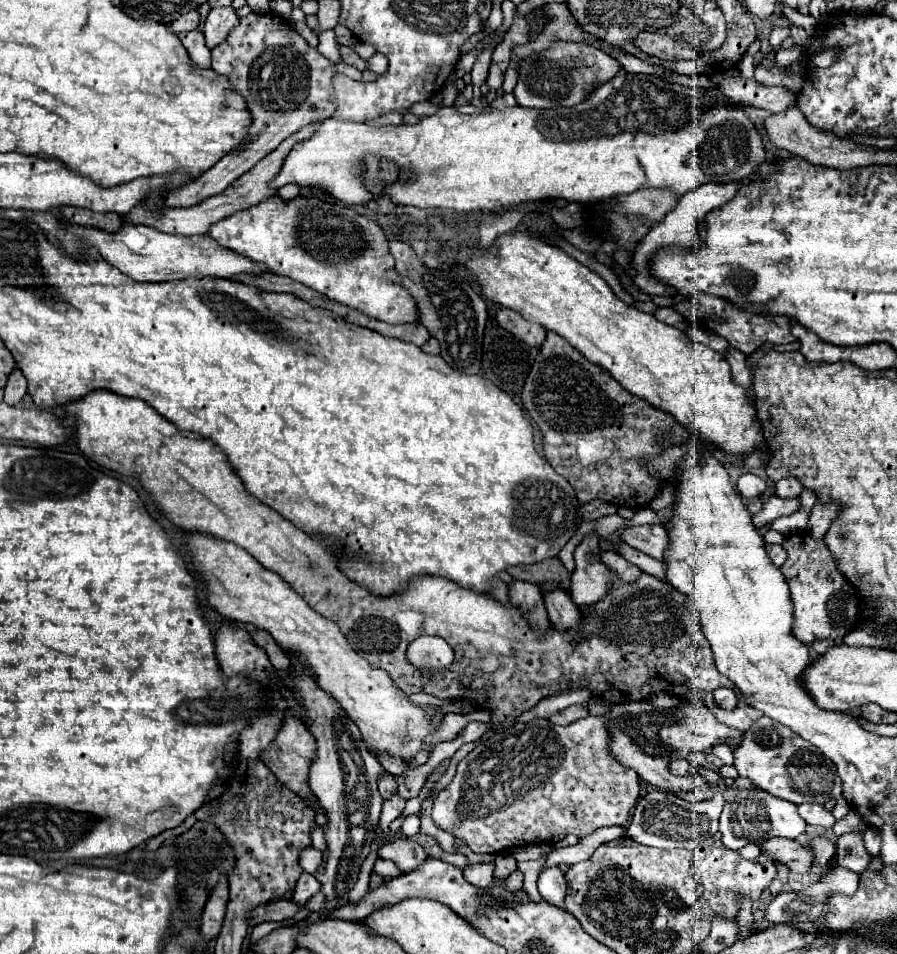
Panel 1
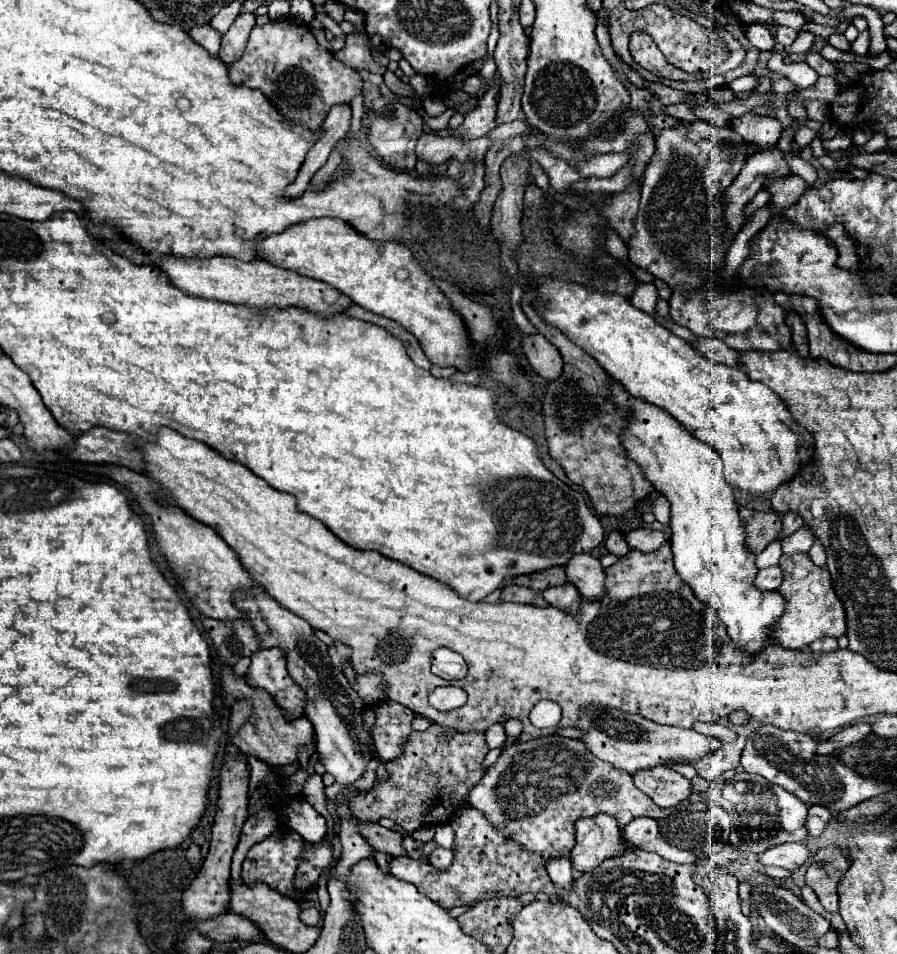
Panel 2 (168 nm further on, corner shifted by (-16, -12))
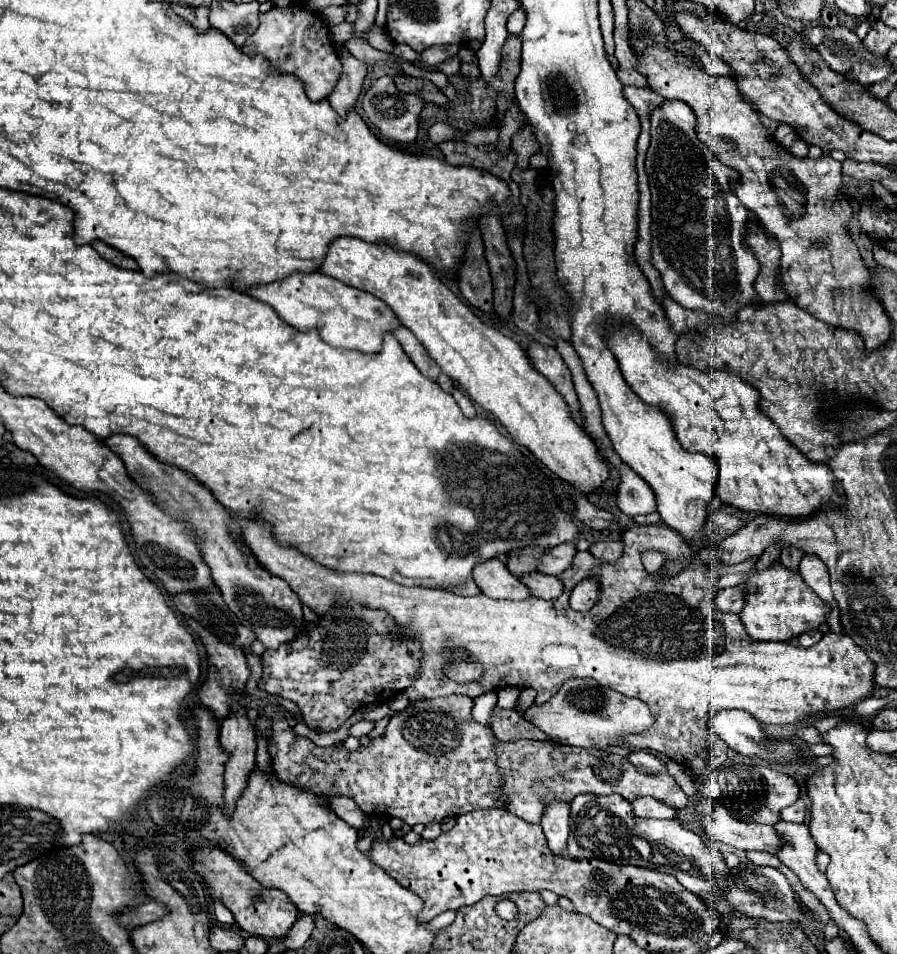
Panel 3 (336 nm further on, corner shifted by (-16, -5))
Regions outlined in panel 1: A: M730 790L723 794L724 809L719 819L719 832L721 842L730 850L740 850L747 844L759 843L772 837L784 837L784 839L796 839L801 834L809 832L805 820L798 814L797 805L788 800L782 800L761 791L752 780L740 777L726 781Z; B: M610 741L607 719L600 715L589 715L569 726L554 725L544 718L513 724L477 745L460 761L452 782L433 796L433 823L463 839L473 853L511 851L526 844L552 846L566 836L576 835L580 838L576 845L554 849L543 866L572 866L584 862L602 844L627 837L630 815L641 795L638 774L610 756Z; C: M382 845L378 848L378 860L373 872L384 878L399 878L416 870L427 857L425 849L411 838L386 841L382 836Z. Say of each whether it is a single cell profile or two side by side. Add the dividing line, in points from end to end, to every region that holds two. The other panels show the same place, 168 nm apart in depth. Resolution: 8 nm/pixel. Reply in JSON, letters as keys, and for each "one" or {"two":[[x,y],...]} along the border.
{"A":"one","B":{"two":[[626,827],[617,824],[597,827],[580,838]]},"C":{"two":[[379,858],[389,858],[403,874]]}}

